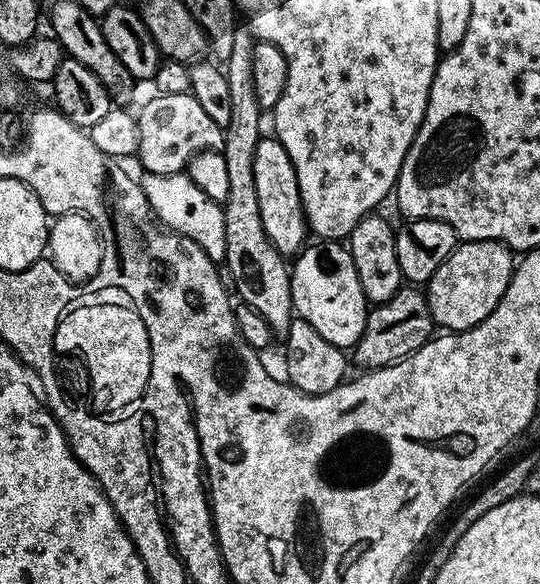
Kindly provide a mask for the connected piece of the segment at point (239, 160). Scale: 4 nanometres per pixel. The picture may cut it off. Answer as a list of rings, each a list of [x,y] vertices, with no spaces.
[[[247,26],[237,27],[234,34],[234,46],[230,50],[230,58],[223,69],[226,82],[230,86],[230,122],[224,127],[224,147],[222,149],[226,158],[226,171],[230,177],[230,194],[222,201],[224,221],[226,222],[226,254],[223,263],[228,264],[228,272],[232,275],[232,284],[236,287],[239,299],[249,304],[266,322],[270,322],[273,333],[287,333],[294,319],[292,306],[292,273],[285,253],[279,252],[270,242],[266,234],[266,226],[262,226],[262,214],[258,214],[258,189],[254,186],[254,150],[258,150],[258,142],[262,139],[260,132],[260,115],[262,109],[258,96],[254,90],[254,46],[257,41]]]

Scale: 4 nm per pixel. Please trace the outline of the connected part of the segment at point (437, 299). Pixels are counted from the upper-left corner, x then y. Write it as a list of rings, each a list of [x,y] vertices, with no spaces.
[[[466,240],[457,243],[446,262],[428,279],[426,295],[433,325],[449,333],[478,326],[498,306],[514,275],[514,253],[497,240]]]

